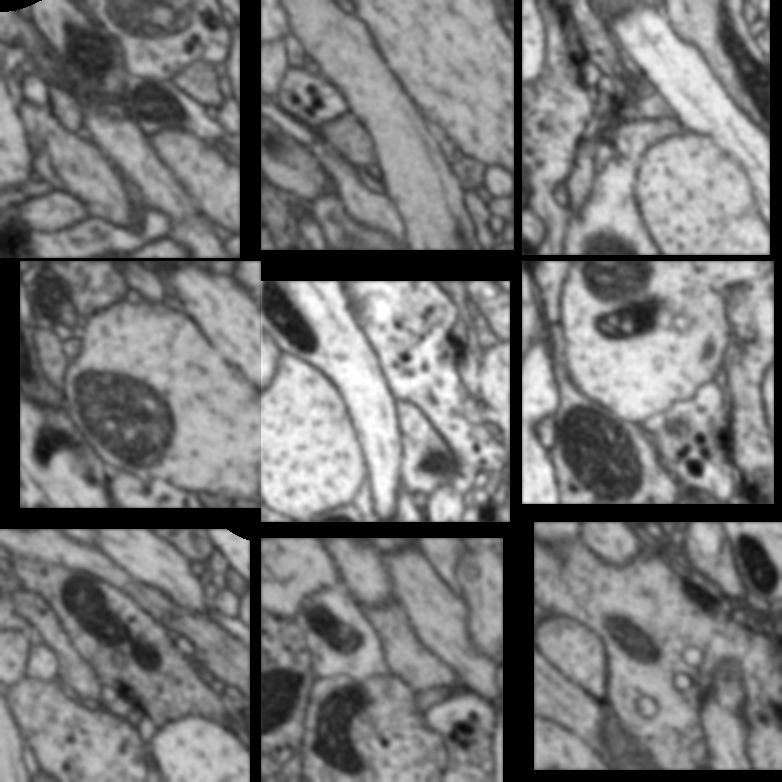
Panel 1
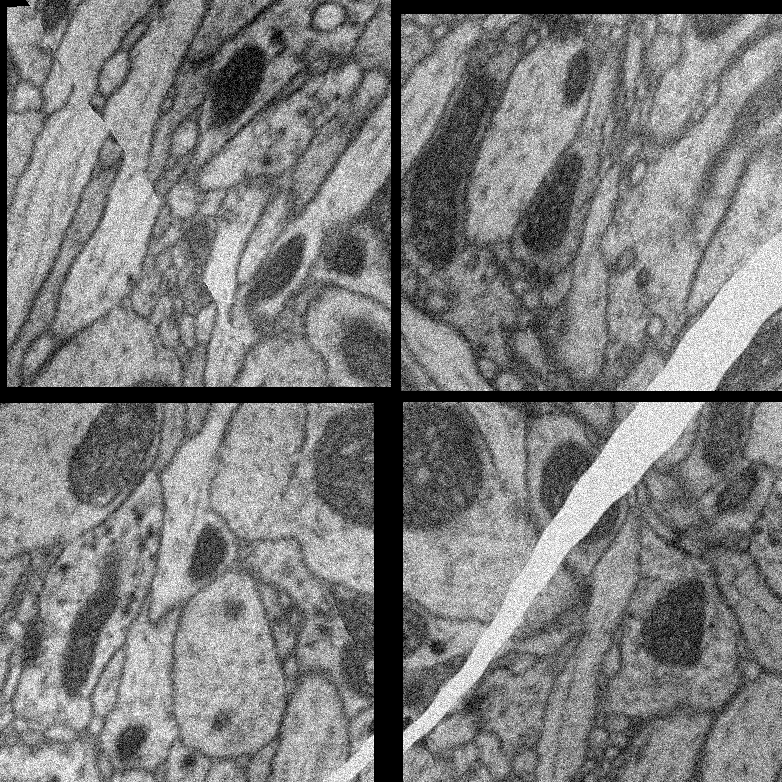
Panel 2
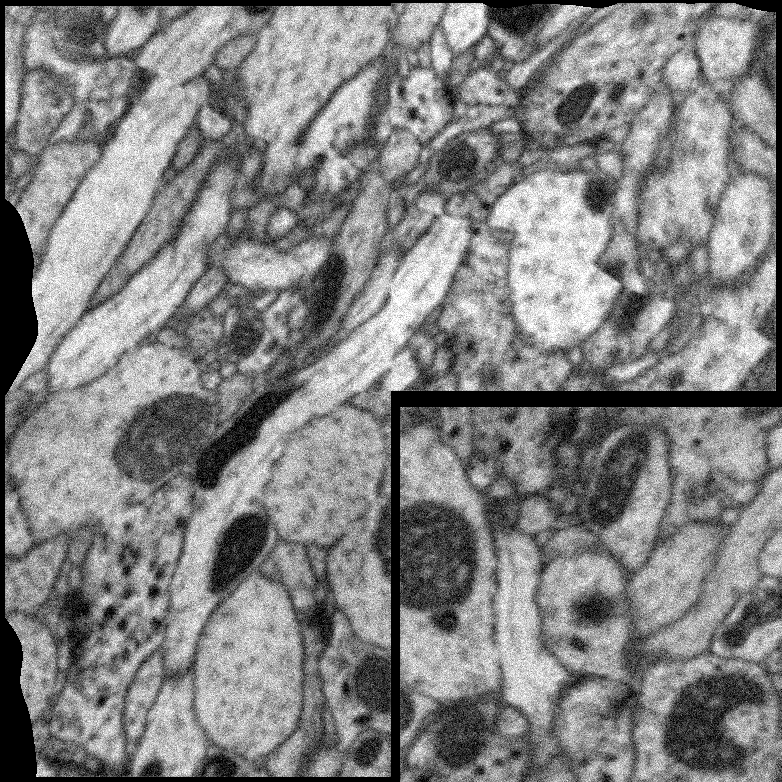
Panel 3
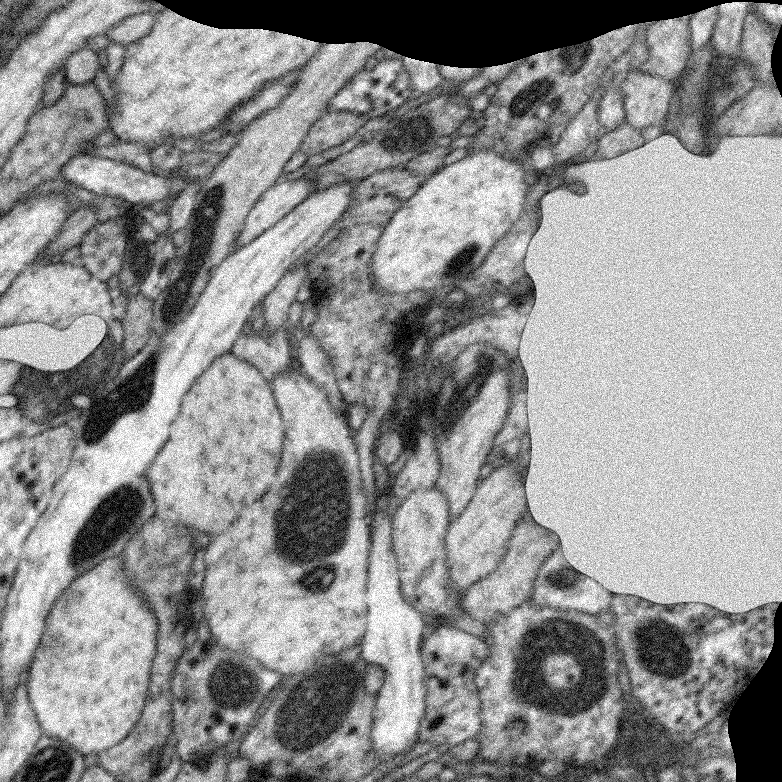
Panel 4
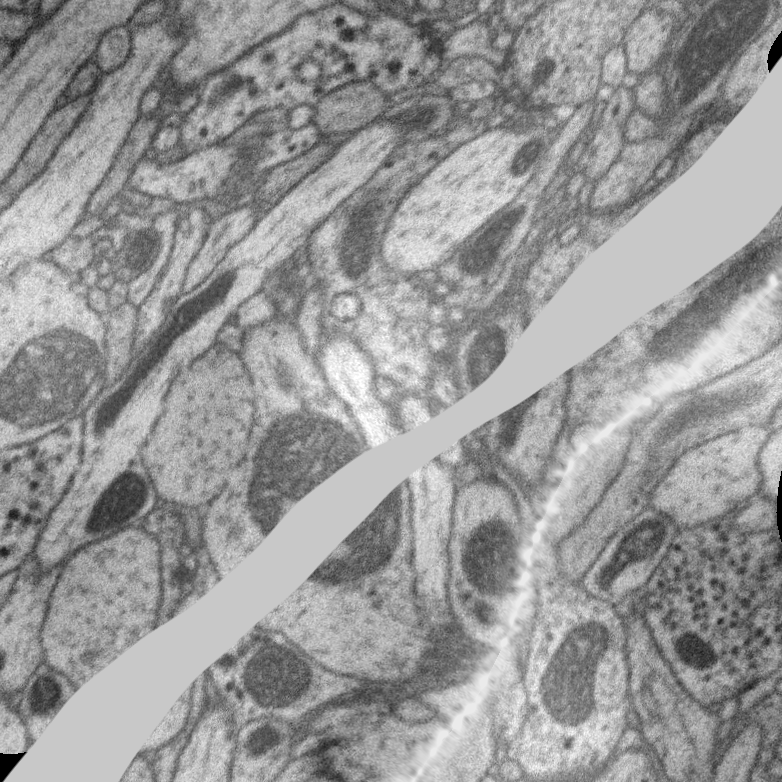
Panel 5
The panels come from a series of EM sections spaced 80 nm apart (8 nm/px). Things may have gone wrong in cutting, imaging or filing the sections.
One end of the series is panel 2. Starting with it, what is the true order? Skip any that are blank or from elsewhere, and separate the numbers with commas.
2, 5, 3, 4, 1

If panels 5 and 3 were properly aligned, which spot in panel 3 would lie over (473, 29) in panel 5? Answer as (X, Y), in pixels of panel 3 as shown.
(477, 74)

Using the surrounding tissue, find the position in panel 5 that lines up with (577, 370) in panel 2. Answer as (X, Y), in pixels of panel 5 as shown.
(527, 430)

